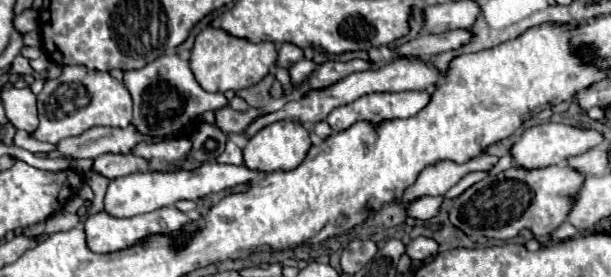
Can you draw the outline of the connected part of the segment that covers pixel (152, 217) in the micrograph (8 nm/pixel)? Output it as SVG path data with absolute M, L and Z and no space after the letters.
M164 206L160 210L154 210L148 214L138 214L132 218L112 218L106 212L98 212L86 220L84 230L86 230L86 238L88 238L88 248L92 252L110 254L110 252L120 252L120 250L126 250L130 246L136 246L154 234L164 234L164 236L172 238L176 248L184 248L188 244L188 236L184 234L184 228L190 222L192 222L190 216L180 212L176 206Z

